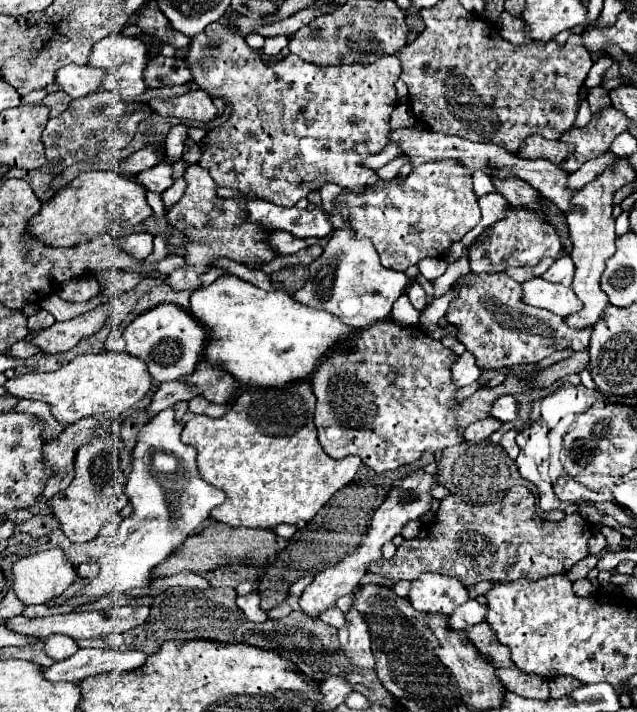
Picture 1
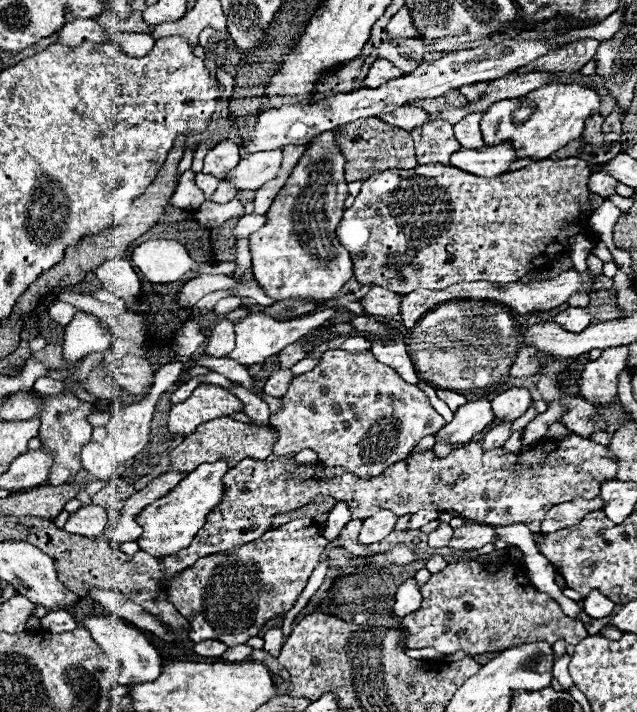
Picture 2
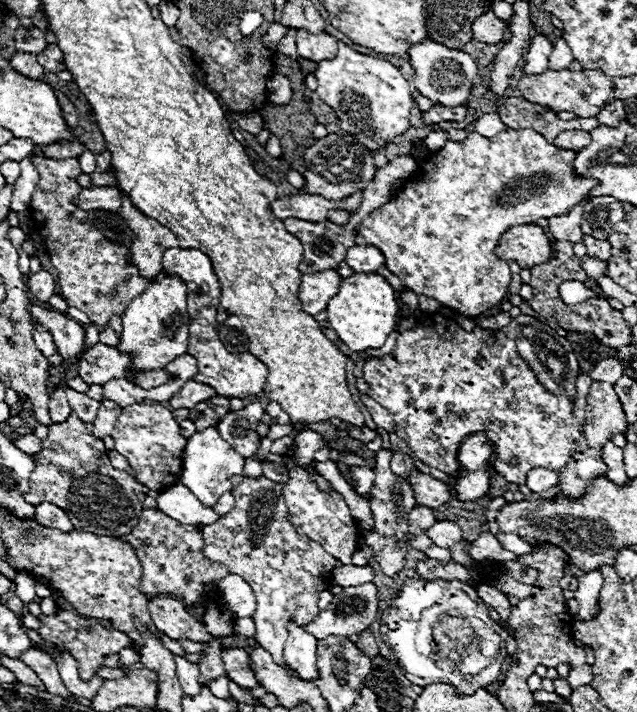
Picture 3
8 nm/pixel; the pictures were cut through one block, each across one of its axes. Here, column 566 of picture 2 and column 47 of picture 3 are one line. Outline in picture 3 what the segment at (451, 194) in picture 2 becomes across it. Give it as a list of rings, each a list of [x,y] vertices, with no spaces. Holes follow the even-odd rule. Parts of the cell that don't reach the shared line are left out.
[[[34,156],[32,162],[38,168],[40,182],[30,206],[36,210],[32,214],[38,222],[38,232],[46,240],[52,266],[60,272],[60,294],[68,306],[80,308],[94,324],[106,326],[112,316],[122,316],[132,298],[140,296],[150,282],[138,274],[136,266],[126,264],[126,246],[110,242],[102,232],[88,224],[88,214],[72,204],[72,198],[80,192],[80,186],[76,184],[76,176],[80,174],[78,160],[52,160]]]

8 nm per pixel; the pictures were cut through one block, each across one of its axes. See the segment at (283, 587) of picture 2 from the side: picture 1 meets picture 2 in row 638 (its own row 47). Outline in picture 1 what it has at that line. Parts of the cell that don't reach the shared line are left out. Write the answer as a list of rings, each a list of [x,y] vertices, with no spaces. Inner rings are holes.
[[[224,16],[192,38],[186,62],[194,74],[196,86],[206,90],[212,98],[222,98],[232,106],[232,116],[222,126],[210,130],[200,142],[202,156],[198,164],[210,172],[218,186],[254,192],[258,198],[276,206],[292,208],[300,198],[306,198],[328,182],[358,194],[378,182],[376,172],[364,168],[362,160],[378,154],[388,144],[388,120],[390,112],[396,108],[394,82],[402,72],[396,56],[384,56],[368,66],[352,64],[320,68],[296,56],[294,60],[280,60],[266,66],[260,56],[248,48],[246,38],[234,30],[228,16]]]

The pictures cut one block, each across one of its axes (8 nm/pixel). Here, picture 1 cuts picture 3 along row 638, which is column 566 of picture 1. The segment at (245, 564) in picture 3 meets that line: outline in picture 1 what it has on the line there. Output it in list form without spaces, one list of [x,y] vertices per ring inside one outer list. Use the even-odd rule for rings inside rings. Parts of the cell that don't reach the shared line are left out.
[[[560,256],[560,260],[556,260],[556,262],[542,274],[542,278],[548,280],[548,282],[558,282],[558,284],[570,286],[570,284],[572,284],[572,278],[574,278],[572,258],[570,258],[570,256]]]

